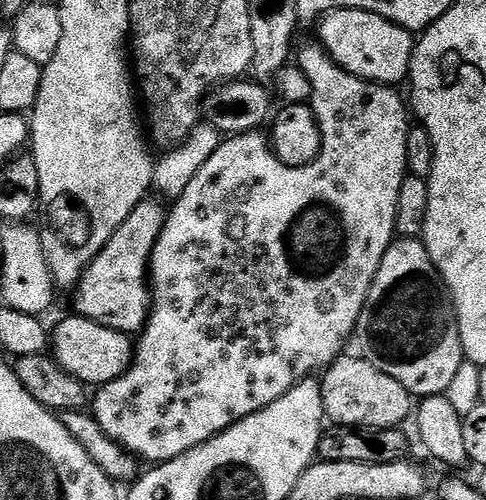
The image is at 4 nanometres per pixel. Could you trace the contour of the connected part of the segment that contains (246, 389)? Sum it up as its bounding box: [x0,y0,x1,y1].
[90,44,410,464]

